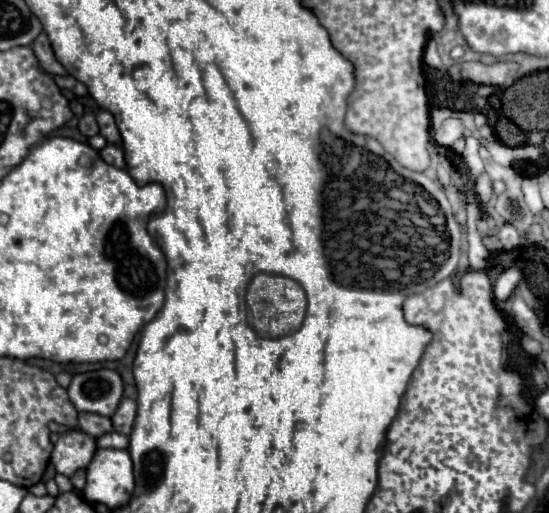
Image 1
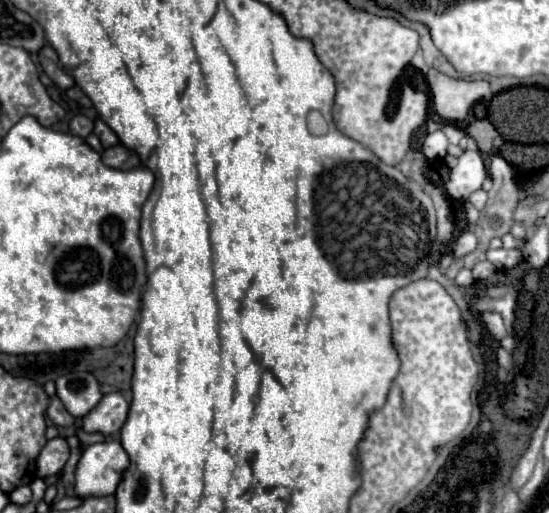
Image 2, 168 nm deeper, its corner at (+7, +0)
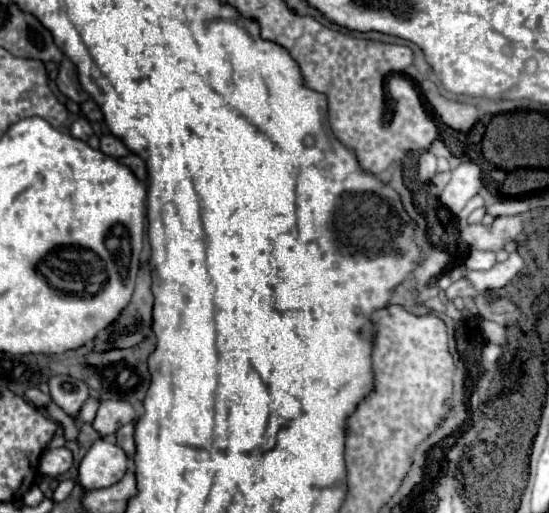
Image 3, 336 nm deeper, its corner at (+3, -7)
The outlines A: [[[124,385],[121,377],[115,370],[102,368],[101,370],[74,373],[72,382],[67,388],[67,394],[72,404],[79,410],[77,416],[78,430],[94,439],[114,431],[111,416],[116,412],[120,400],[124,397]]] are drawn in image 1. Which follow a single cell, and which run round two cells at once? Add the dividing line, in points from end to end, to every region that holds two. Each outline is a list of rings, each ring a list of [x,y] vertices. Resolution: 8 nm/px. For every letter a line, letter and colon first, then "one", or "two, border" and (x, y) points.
A: two, border (79, 411), (99, 413), (110, 417)

